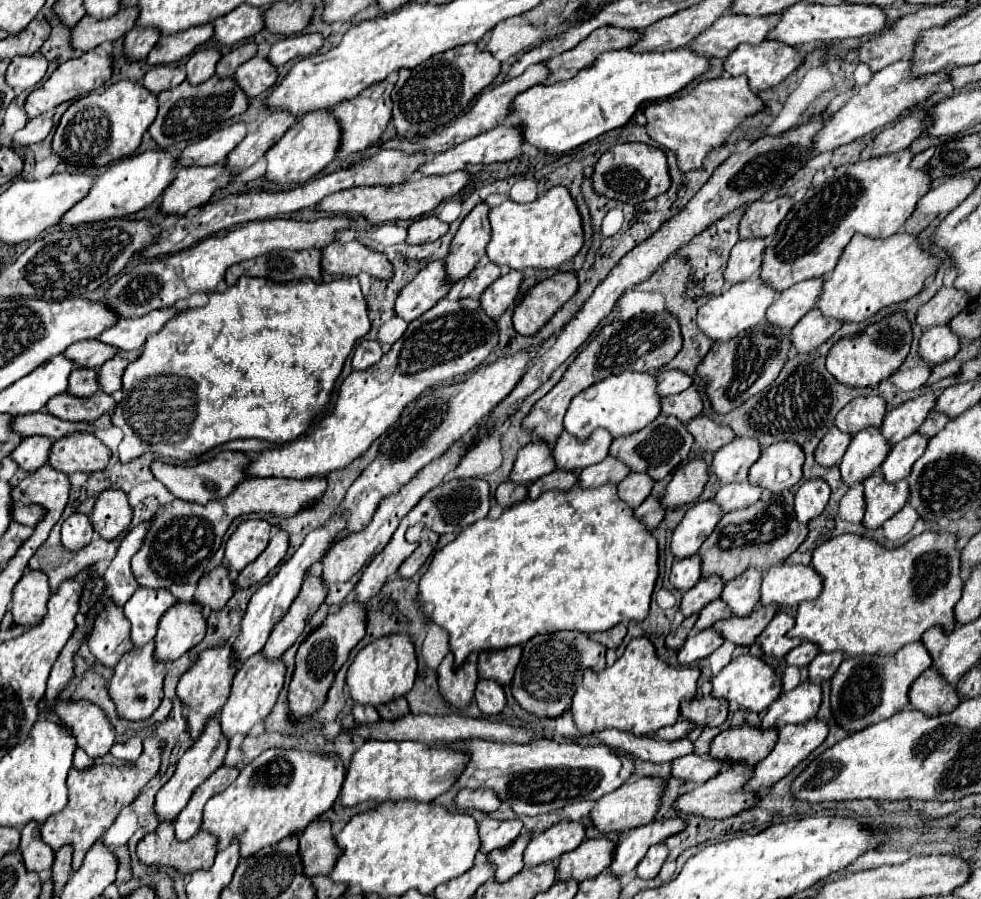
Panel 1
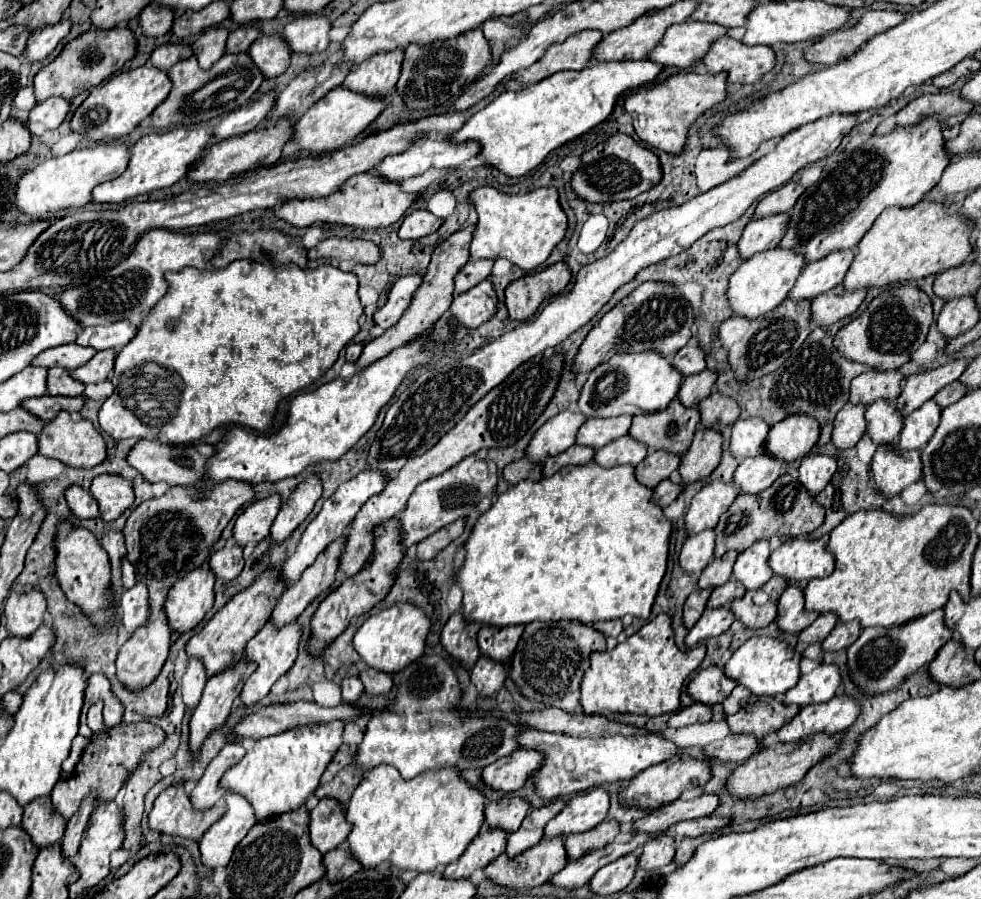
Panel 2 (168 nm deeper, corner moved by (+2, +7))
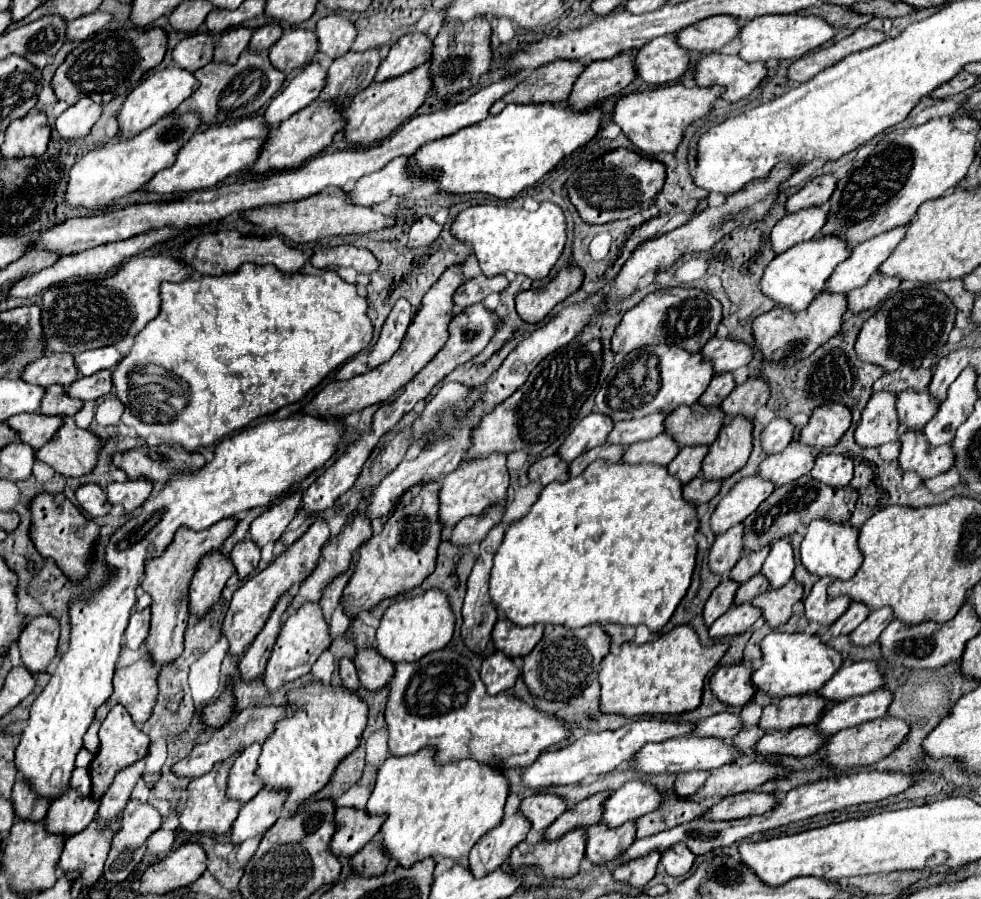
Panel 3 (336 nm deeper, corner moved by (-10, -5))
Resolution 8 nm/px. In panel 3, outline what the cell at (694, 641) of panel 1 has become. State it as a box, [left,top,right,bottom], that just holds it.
[710,604,762,638]

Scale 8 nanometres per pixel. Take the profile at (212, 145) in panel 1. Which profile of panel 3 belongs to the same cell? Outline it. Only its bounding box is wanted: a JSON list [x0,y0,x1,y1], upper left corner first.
[264,60,326,126]

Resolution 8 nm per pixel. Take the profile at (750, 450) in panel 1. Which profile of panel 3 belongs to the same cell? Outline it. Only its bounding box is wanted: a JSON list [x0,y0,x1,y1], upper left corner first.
[762,418,794,454]

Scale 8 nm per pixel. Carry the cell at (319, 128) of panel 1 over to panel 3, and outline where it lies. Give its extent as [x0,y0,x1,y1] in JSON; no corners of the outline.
[344,62,432,144]

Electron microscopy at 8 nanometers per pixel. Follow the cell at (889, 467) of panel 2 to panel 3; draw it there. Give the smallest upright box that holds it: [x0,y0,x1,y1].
[900,430,954,480]

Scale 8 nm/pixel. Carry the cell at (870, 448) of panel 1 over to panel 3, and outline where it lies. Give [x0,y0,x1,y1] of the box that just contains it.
[896,388,938,430]

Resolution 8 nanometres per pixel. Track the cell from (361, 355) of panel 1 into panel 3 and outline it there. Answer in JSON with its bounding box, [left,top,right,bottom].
[336,358,368,380]

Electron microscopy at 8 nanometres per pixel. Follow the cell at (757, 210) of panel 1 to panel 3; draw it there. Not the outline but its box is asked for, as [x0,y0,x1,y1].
[788,174,838,212]

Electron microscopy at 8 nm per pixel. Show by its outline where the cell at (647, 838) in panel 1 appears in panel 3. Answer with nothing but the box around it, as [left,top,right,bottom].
[706,792,780,820]

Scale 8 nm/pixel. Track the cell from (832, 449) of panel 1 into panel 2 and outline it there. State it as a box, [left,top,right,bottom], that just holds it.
[832,404,866,450]

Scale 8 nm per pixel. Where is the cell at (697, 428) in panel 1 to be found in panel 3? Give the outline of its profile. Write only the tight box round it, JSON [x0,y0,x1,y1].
[722,376,770,418]

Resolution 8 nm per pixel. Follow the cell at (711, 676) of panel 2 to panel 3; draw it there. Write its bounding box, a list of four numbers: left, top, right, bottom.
[710,662,754,706]

